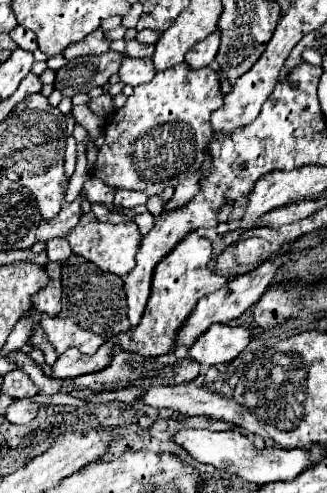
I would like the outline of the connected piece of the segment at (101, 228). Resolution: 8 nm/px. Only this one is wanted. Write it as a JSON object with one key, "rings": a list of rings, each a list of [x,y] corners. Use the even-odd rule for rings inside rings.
{"rings":[[[84,213],[80,223],[76,225],[76,229],[68,235],[68,243],[72,247],[72,251],[76,255],[82,255],[86,261],[94,263],[96,267],[100,267],[102,271],[114,273],[114,275],[128,275],[132,271],[132,265],[136,265],[134,255],[138,253],[138,245],[140,245],[140,231],[136,223],[100,223],[94,213]]]}

